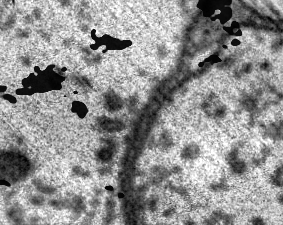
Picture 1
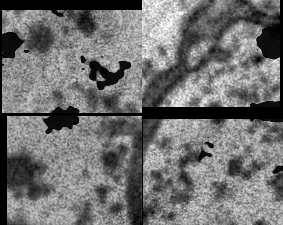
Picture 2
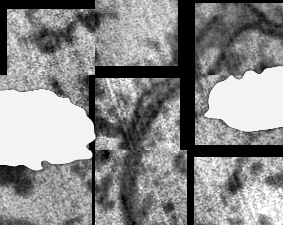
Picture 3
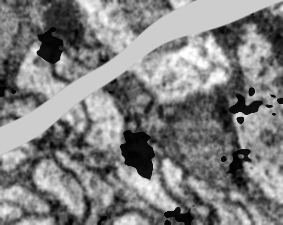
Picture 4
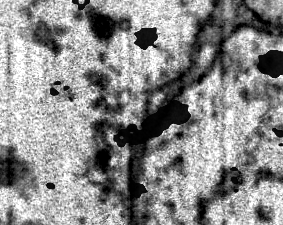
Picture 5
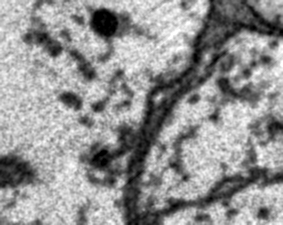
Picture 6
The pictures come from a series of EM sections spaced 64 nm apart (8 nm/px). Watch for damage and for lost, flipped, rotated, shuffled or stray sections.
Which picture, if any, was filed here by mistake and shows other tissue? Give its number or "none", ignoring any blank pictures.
4

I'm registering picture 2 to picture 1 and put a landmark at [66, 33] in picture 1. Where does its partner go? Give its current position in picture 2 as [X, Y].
[67, 42]

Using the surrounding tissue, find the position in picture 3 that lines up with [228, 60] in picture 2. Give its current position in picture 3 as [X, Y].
[238, 68]

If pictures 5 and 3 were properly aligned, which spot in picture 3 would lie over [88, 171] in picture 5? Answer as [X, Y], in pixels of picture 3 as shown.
[85, 171]

